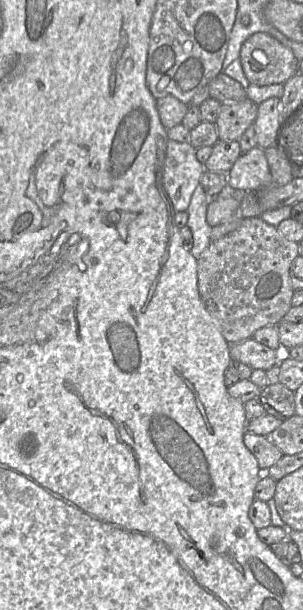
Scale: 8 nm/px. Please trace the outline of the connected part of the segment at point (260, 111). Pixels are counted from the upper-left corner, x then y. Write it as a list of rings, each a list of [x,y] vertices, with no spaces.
[[[269,98],[257,106],[253,123],[257,147],[266,149],[277,146],[277,135],[282,127],[280,98]]]

